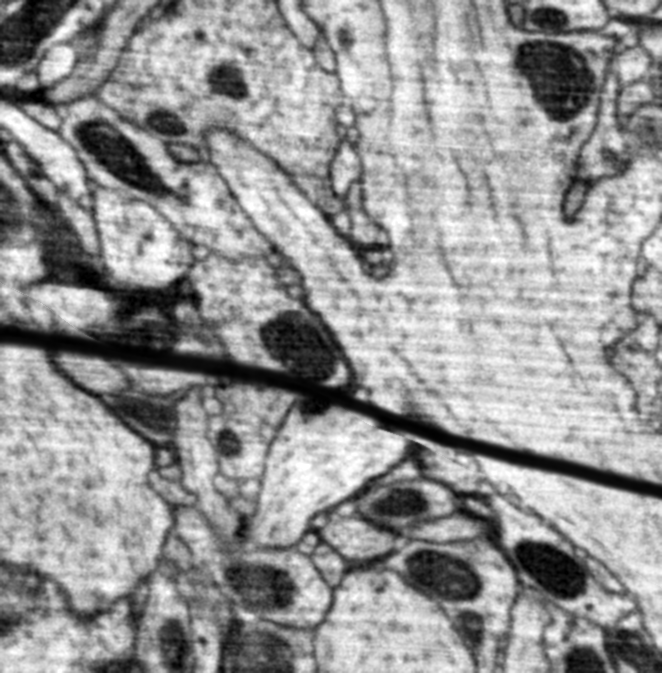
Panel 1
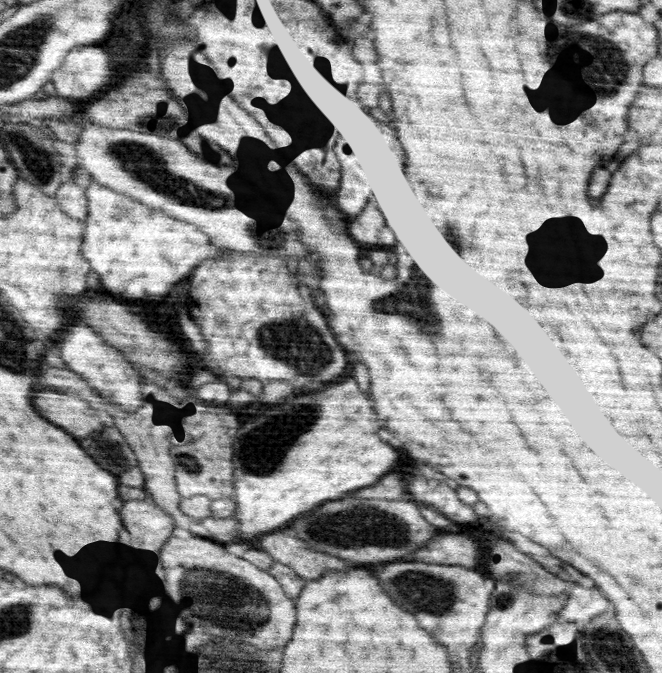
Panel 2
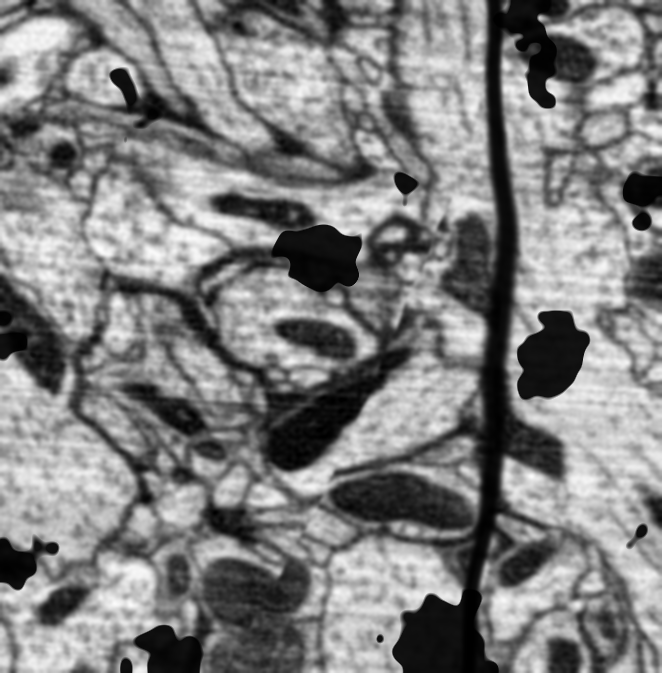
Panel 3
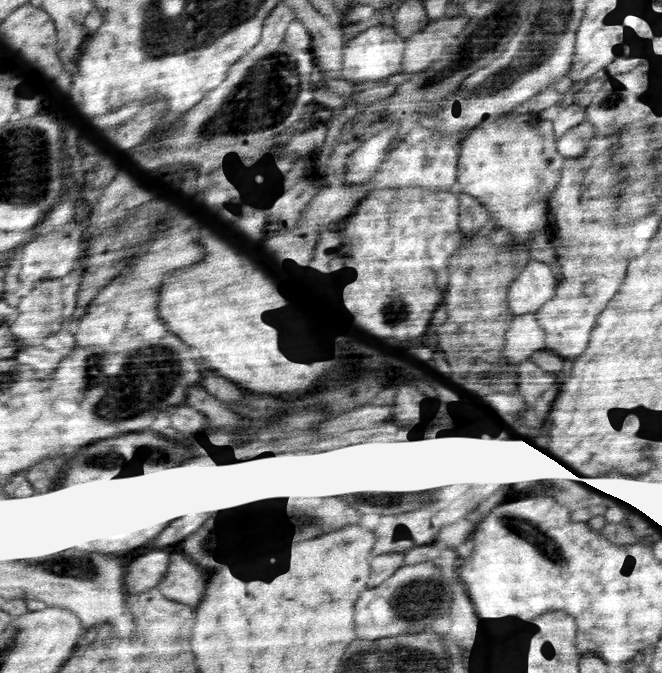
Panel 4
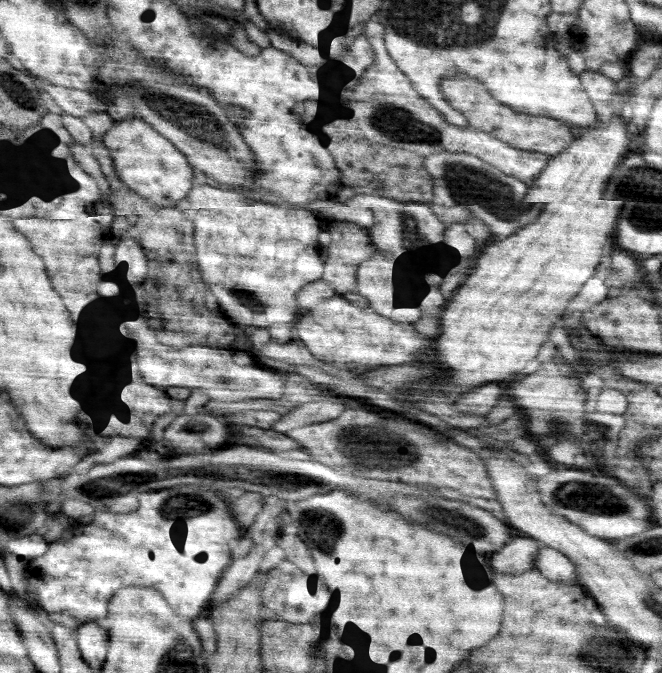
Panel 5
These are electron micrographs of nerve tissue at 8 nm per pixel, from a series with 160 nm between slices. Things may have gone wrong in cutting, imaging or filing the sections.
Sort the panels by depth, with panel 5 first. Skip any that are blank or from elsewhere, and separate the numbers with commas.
5, 4, 3, 2, 1

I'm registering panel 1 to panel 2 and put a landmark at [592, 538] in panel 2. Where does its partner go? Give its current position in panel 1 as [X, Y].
[588, 505]

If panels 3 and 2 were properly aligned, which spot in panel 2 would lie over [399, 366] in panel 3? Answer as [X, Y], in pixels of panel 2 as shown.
[348, 395]

